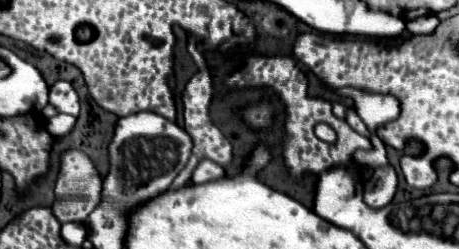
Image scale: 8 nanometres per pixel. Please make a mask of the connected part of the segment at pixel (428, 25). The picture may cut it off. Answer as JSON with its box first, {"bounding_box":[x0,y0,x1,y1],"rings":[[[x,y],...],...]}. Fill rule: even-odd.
{"bounding_box":[407,16,439,34],"rings":[[[423,16],[423,18],[409,20],[407,22],[407,30],[411,34],[429,34],[429,32],[437,30],[437,24],[439,24],[437,16]]]}

